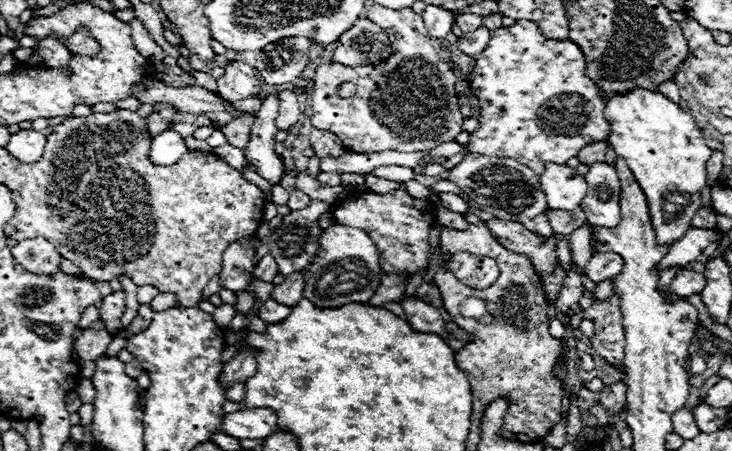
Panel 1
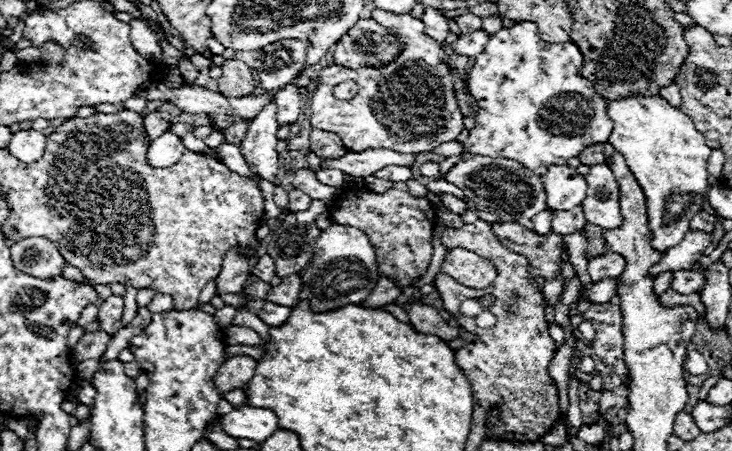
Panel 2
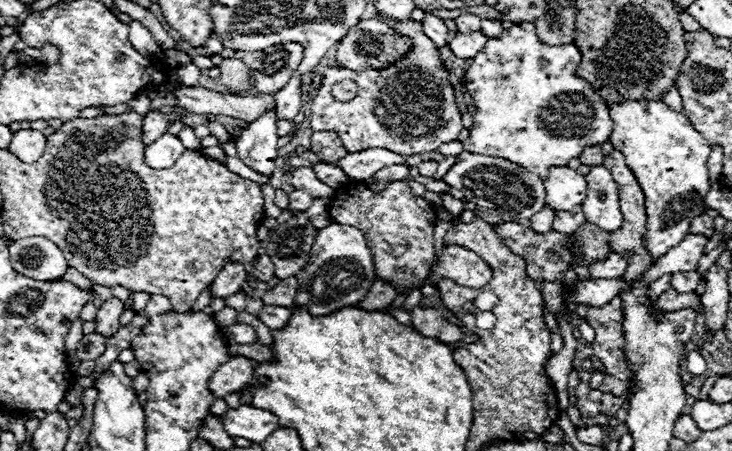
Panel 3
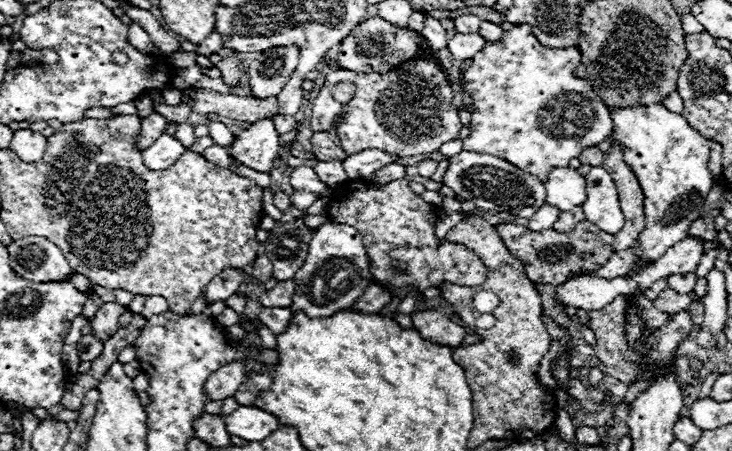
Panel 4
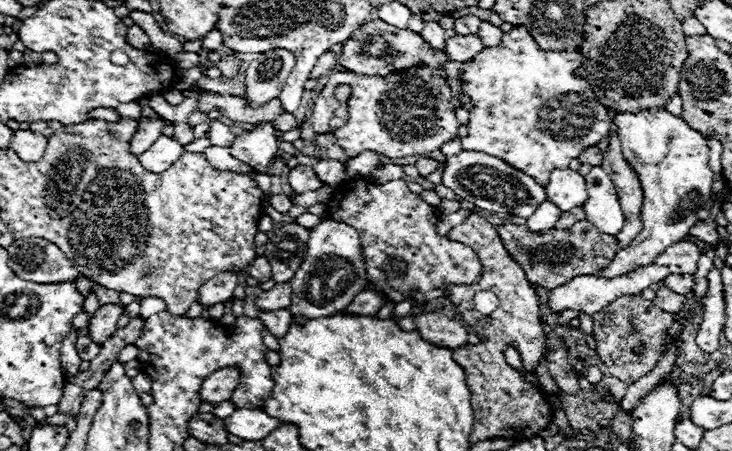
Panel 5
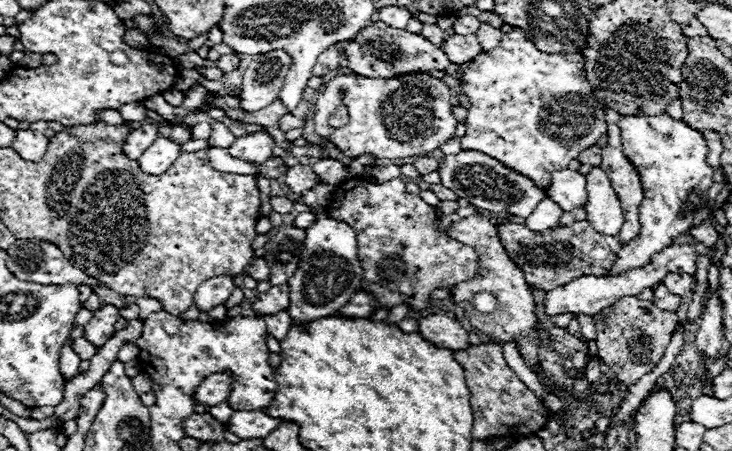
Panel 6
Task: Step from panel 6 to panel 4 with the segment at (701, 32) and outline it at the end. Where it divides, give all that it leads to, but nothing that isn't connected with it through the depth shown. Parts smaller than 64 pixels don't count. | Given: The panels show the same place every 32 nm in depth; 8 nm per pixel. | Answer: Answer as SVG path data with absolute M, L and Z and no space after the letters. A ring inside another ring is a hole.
M691 14L682 16L681 22L685 34L695 34L705 30L704 27Z

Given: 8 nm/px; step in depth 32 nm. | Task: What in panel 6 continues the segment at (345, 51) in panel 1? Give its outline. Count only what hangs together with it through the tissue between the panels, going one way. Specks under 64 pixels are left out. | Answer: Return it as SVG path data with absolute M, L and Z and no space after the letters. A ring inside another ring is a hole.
M372 22L354 40L350 40L350 44L346 46L346 60L352 72L360 76L370 76L370 78L394 78L402 74L434 72L434 70L446 72L446 68L450 66L448 56L438 46L422 38L420 34L396 30L382 22Z

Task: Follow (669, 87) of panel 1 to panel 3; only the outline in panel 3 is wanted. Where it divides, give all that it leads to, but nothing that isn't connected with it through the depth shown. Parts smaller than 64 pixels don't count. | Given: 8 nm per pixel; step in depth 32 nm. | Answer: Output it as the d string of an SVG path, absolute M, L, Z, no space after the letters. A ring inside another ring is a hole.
M672 88L670 92L666 92L666 94L662 96L662 100L664 100L664 104L668 104L674 112L680 112L680 110L682 110L682 98L680 98L680 94L678 94L676 88Z

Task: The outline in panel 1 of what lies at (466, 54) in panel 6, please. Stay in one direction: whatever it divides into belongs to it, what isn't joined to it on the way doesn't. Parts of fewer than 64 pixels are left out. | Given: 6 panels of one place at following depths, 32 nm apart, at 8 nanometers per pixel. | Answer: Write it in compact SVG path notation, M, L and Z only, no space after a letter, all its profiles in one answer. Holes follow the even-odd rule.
M482 26L476 32L464 34L458 40L458 50L464 52L464 54L468 54L468 56L476 56L476 54L480 54L486 48L488 42L490 42L490 30Z

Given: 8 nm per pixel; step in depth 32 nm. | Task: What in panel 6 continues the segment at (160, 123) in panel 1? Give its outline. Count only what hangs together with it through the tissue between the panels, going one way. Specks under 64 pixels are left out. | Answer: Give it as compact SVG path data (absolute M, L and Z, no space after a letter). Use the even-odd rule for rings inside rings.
M144 122L144 124L142 124L140 128L136 128L136 130L128 136L128 140L124 142L124 154L126 154L128 158L132 158L132 160L140 158L142 152L156 140L156 132L158 132L156 126Z

